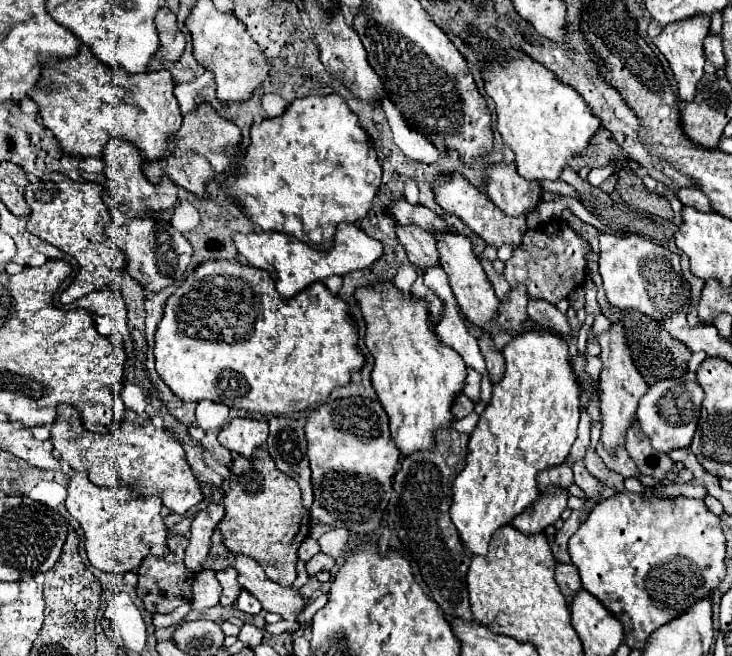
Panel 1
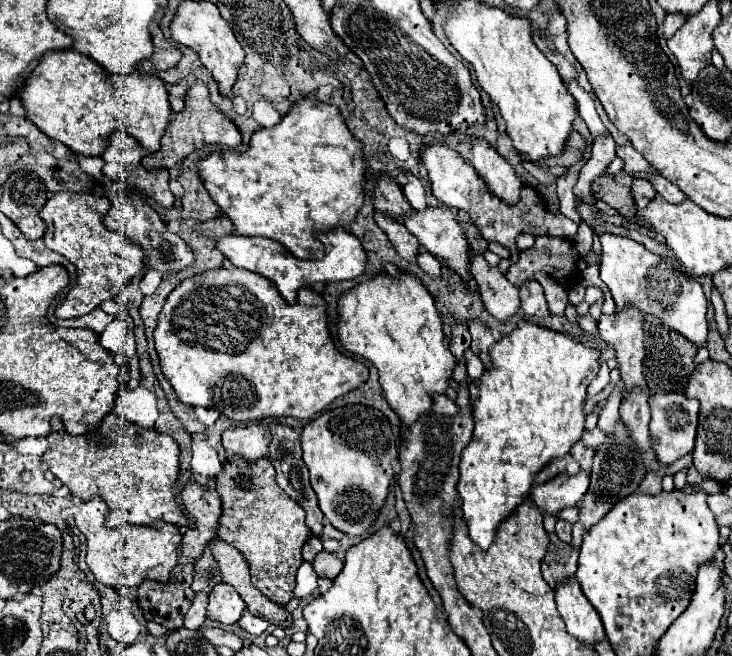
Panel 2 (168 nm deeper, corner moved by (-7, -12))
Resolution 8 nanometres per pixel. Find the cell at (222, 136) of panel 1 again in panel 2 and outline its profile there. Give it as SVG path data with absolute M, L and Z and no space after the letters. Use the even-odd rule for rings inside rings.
M195 82L187 94L185 94L185 106L181 112L173 114L169 120L169 126L161 138L161 148L153 154L147 154L141 164L147 170L159 170L159 168L171 168L179 164L185 156L189 156L197 146L205 144L219 144L219 146L239 146L241 134L237 126L221 112L217 106L209 100L209 90L203 82Z

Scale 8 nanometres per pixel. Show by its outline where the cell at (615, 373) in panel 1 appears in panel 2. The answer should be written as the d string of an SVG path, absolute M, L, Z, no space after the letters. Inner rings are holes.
M623 308L611 316L601 314L601 318L597 320L597 328L599 336L617 352L621 378L625 382L623 394L627 394L635 386L647 386L641 368L645 356L643 314L637 308Z

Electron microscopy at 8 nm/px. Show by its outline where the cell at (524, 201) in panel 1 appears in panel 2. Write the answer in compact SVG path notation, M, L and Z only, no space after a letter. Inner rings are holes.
M471 136L471 152L471 164L475 166L479 176L487 180L485 184L489 186L489 190L507 204L515 204L519 200L523 182L517 178L513 166L495 148L491 148L483 138L477 136Z

